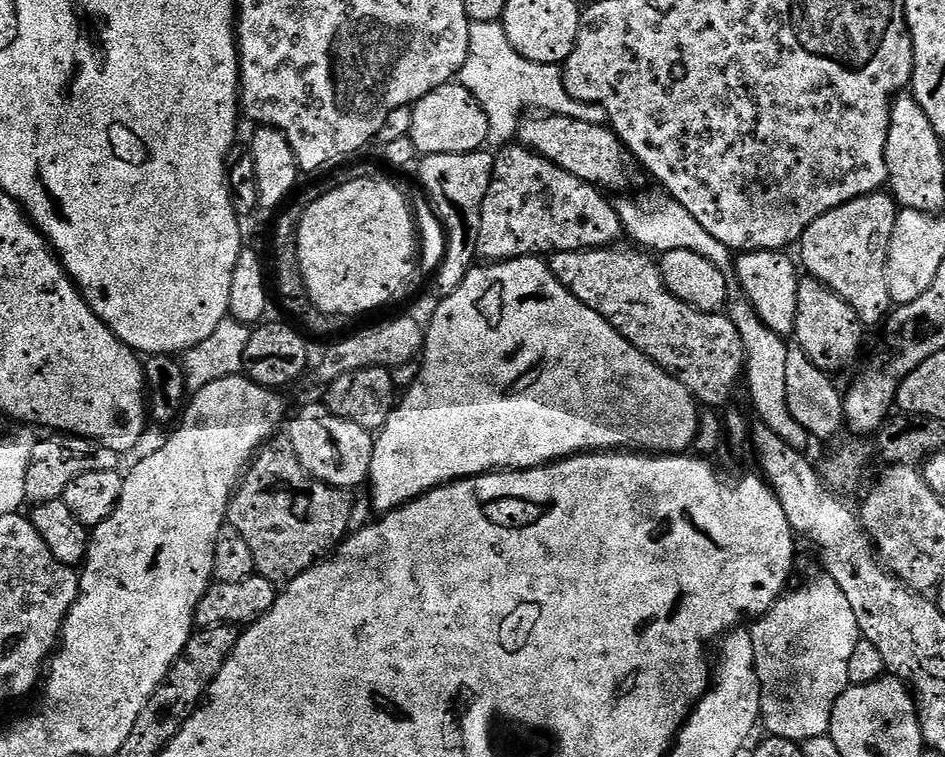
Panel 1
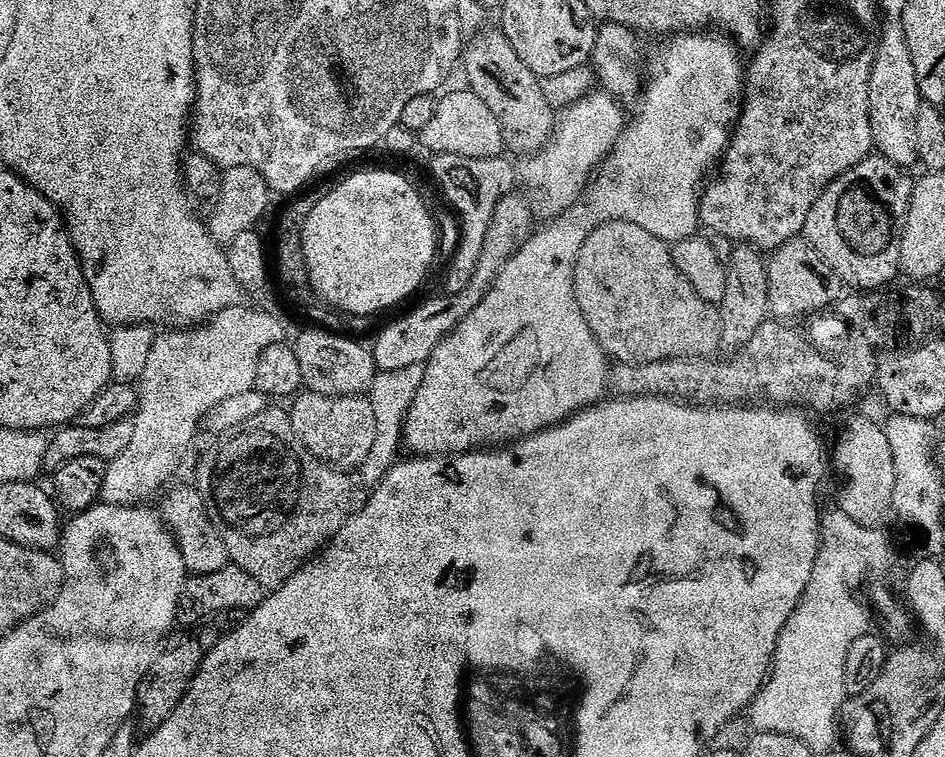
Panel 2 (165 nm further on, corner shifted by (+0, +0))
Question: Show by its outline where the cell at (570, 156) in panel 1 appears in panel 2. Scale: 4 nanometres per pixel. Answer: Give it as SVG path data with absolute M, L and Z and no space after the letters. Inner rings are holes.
M484 30L467 45L462 56L462 68L468 75L467 87L490 110L504 130L504 142L509 149L531 158L551 142L558 123L557 109L548 101L545 81L518 58L518 50L510 46L510 38L502 30Z

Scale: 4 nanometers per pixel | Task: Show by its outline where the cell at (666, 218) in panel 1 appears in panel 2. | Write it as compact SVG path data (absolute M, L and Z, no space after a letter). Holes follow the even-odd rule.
M594 90L563 109L554 135L542 151L527 161L528 184L540 195L544 208L552 214L565 212L581 199L590 177L616 149L624 133L626 119L621 101L609 92Z

